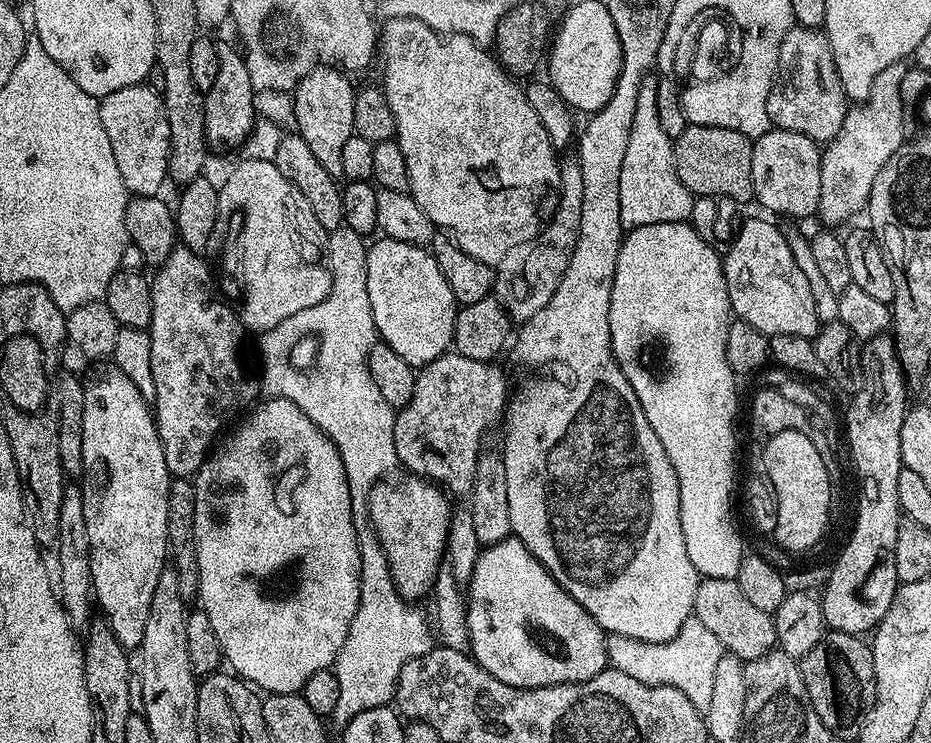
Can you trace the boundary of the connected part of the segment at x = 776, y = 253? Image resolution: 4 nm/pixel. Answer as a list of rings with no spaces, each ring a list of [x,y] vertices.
[[[748,220],[736,232],[736,241],[733,239],[728,245],[727,252],[723,253],[722,263],[724,265],[724,277],[726,278],[726,290],[728,297],[732,303],[732,311],[737,317],[746,322],[750,322],[750,326],[754,326],[754,330],[764,333],[765,336],[771,338],[778,334],[798,334],[802,338],[812,340],[816,333],[822,327],[822,321],[818,318],[818,314],[814,310],[814,297],[810,295],[810,282],[806,282],[806,274],[802,274],[802,270],[798,270],[798,262],[794,262],[794,254],[788,245],[788,236],[780,233],[774,225],[768,220]]]

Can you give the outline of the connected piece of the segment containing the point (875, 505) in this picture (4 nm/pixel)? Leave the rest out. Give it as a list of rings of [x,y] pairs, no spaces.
[[[891,335],[876,336],[873,340],[865,340],[862,344],[860,354],[860,367],[862,369],[862,380],[864,376],[864,385],[860,388],[860,393],[852,400],[852,405],[848,408],[848,424],[846,420],[846,439],[849,444],[849,450],[852,455],[852,462],[855,468],[855,479],[860,479],[860,501],[856,504],[856,525],[852,528],[852,537],[848,540],[848,545],[841,551],[839,550],[836,558],[840,561],[840,567],[831,569],[828,574],[828,585],[822,591],[822,603],[824,605],[824,622],[831,631],[834,632],[849,632],[851,636],[860,636],[861,634],[871,633],[882,622],[882,618],[886,614],[886,610],[890,610],[890,602],[894,598],[898,587],[896,578],[896,567],[894,566],[894,546],[898,542],[898,526],[902,519],[902,513],[898,506],[898,474],[902,467],[900,459],[902,458],[902,422],[904,414],[909,407],[908,391],[909,385],[904,379],[904,371],[896,357],[896,341]]]

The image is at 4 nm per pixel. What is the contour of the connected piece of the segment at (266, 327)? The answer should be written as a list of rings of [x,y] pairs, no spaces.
[[[243,160],[225,178],[224,184],[219,185],[220,211],[225,217],[235,212],[244,216],[236,232],[236,241],[232,244],[232,264],[236,267],[236,280],[244,295],[244,309],[239,309],[238,315],[249,333],[263,334],[274,330],[274,326],[284,325],[286,318],[291,318],[293,314],[318,306],[318,302],[326,298],[332,285],[332,272],[326,263],[328,233],[318,226],[318,218],[314,218],[310,202],[302,198],[302,190],[298,190],[298,186],[294,186],[294,182],[290,182],[273,161]]]

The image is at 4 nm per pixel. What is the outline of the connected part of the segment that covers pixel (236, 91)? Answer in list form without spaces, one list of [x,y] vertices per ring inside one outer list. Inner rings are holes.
[[[223,42],[217,43],[218,75],[214,86],[204,93],[204,117],[206,118],[206,138],[209,149],[236,148],[245,143],[258,119],[256,99],[258,93],[250,82],[250,70],[246,70],[244,53],[239,47],[231,48]]]

